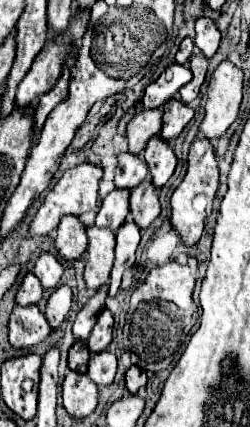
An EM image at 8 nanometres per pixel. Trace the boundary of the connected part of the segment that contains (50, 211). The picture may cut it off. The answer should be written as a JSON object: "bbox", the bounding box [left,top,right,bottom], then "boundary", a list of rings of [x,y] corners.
{"bbox":[30,164,102,236],"boundary":[[[80,164],[72,170],[66,170],[64,176],[56,182],[56,186],[46,194],[44,204],[40,206],[38,214],[34,216],[32,224],[30,224],[30,236],[44,236],[50,234],[54,228],[58,228],[58,222],[64,214],[84,214],[96,208],[96,200],[98,200],[98,186],[102,180],[102,168],[94,166],[94,164]]]}

